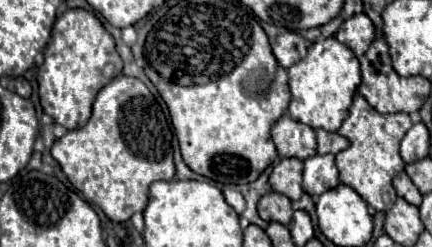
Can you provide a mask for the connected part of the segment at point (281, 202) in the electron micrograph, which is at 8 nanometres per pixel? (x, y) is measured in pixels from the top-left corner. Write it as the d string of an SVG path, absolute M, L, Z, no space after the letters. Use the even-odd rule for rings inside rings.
M268 193L258 201L258 213L264 221L278 221L282 225L288 225L292 219L292 201L280 193Z

